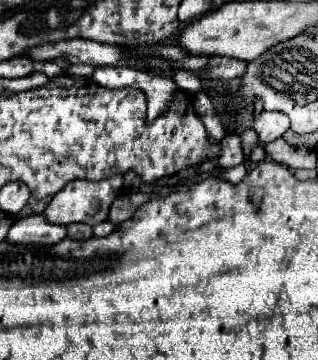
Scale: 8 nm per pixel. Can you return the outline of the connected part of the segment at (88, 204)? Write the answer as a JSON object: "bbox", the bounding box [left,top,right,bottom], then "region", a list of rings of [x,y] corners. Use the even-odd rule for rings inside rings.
{"bbox":[45,174,123,226],"region":[[[113,174],[111,178],[105,178],[103,182],[85,182],[85,180],[73,180],[69,182],[61,192],[53,196],[49,202],[45,216],[53,224],[73,224],[73,222],[85,222],[89,226],[97,226],[103,220],[107,220],[109,208],[113,200],[119,196],[119,188],[123,188],[123,174]]]}

